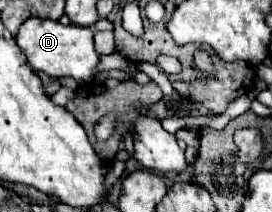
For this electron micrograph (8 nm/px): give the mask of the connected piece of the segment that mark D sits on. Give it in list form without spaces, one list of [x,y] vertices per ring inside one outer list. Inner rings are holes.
[[[26,20],[16,32],[16,44],[24,50],[28,64],[34,72],[46,72],[52,78],[72,76],[78,84],[90,84],[94,78],[94,68],[98,66],[98,52],[94,50],[92,28],[60,24],[52,20]]]

